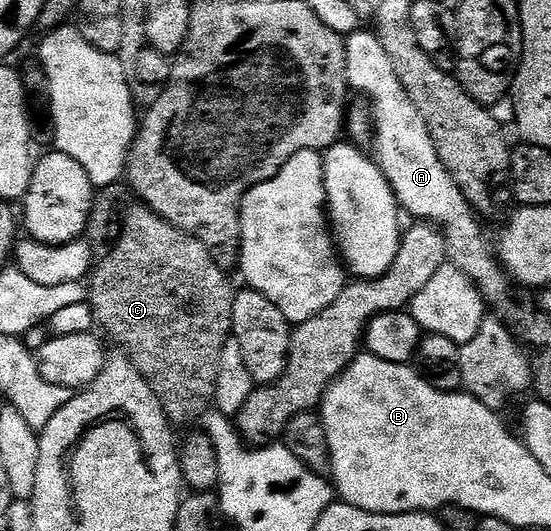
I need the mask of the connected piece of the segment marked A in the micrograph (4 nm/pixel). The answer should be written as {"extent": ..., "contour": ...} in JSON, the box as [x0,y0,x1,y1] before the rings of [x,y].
{"extent":[345,30,511,305],"contour":[[[370,30],[352,32],[345,37],[345,42],[346,83],[353,91],[355,88],[360,95],[367,96],[362,98],[368,101],[374,122],[372,148],[373,151],[378,151],[376,163],[392,186],[401,211],[411,212],[419,221],[439,225],[446,235],[449,263],[468,274],[487,305],[504,303],[510,296],[511,277],[503,268],[491,241],[490,244],[486,241],[486,236],[482,233],[483,221],[464,198],[460,186],[456,186],[452,174],[448,174],[444,162],[440,162],[440,154],[436,154],[428,126],[424,118],[420,118],[420,110],[412,106],[408,90],[400,86],[400,78],[396,78],[396,70],[392,70],[392,62],[388,59],[384,46],[380,46],[377,35]]]}

